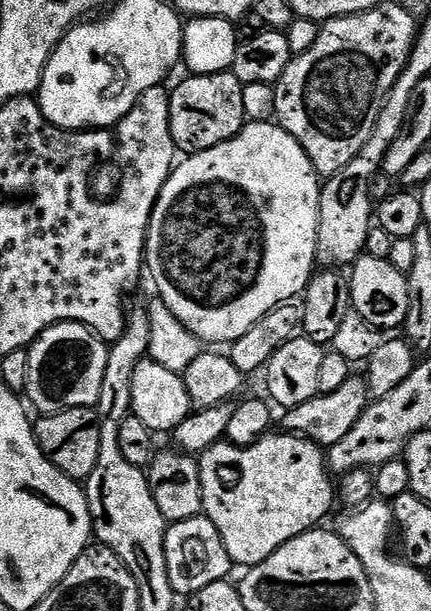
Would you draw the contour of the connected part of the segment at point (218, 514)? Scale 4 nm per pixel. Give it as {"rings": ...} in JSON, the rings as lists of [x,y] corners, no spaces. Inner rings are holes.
{"rings":[[[271,431],[265,437],[260,438],[259,441],[252,443],[248,447],[231,445],[229,441],[223,439],[217,445],[208,447],[208,451],[204,451],[197,458],[197,462],[198,470],[200,471],[200,483],[202,484],[203,514],[214,524],[216,531],[220,531],[220,539],[224,543],[230,560],[235,566],[253,567],[264,559],[268,559],[268,555],[275,553],[284,543],[296,539],[296,535],[307,533],[310,529],[321,526],[325,522],[322,520],[329,515],[330,508],[336,505],[336,485],[334,481],[330,482],[332,474],[328,468],[327,454],[324,452],[323,446],[318,445],[315,441],[311,441],[309,437],[300,437],[285,431]]]}

